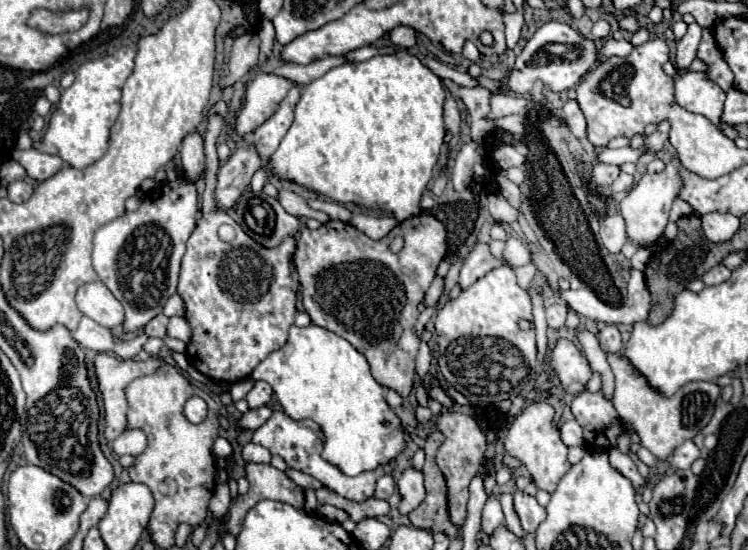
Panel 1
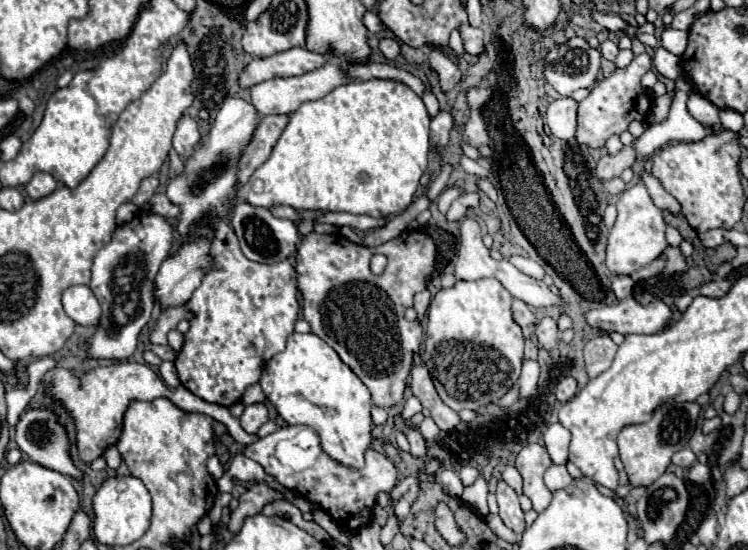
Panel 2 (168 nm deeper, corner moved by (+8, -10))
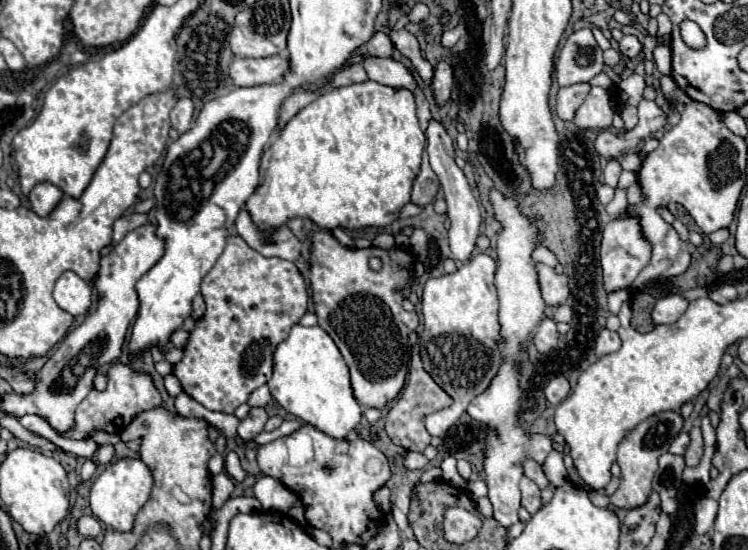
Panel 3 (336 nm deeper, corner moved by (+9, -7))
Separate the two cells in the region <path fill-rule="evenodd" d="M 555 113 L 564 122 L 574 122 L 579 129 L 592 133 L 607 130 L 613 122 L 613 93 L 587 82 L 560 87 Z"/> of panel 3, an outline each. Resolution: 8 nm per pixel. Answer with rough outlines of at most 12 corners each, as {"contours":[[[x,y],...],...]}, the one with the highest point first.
{"contours":[[[587,82],[560,87],[555,113],[573,122],[575,113],[590,92]],[[599,86],[577,109],[573,122],[592,133],[613,122],[613,93]]]}

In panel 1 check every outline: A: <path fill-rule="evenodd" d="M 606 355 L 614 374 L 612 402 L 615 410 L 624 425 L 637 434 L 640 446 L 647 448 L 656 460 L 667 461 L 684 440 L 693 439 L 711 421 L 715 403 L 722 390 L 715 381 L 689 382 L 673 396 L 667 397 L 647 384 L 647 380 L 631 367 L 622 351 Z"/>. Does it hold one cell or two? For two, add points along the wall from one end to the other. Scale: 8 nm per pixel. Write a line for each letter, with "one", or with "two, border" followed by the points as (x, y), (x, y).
A: one

